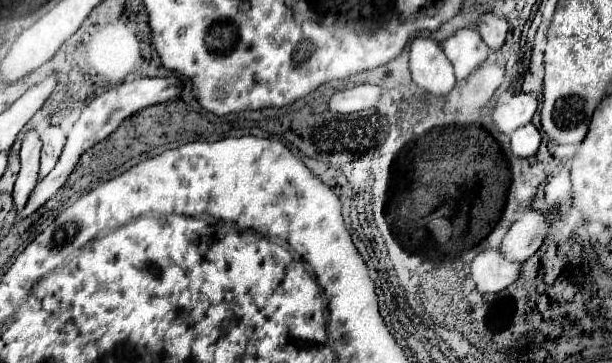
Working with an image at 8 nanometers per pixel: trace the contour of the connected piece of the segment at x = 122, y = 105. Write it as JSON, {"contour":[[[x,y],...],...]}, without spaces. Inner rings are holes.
{"contour":[[[136,78],[132,82],[122,82],[122,84],[116,84],[116,86],[110,86],[106,88],[104,92],[96,94],[84,108],[82,108],[82,114],[80,118],[76,120],[76,124],[72,126],[72,130],[68,132],[68,142],[58,158],[58,164],[56,168],[38,182],[38,186],[32,190],[24,210],[20,212],[20,218],[26,218],[30,216],[34,210],[38,210],[52,194],[56,194],[56,190],[68,180],[68,176],[72,174],[72,170],[76,168],[80,156],[92,148],[94,144],[98,144],[100,140],[104,140],[106,136],[110,136],[120,124],[124,118],[132,116],[134,112],[146,108],[146,106],[152,106],[152,104],[160,104],[160,102],[166,102],[166,100],[172,100],[180,94],[180,88],[176,84],[176,78]]]}

